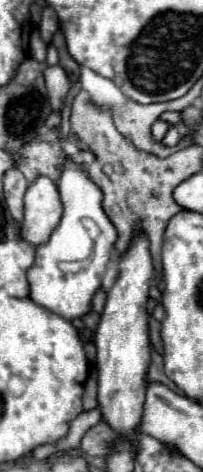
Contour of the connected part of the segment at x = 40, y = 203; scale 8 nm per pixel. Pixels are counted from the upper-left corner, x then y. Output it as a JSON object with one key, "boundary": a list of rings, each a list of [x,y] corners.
{"boundary":[[[39,177],[25,193],[25,215],[21,221],[21,237],[31,245],[49,241],[53,229],[63,215],[59,191],[49,177]]]}

